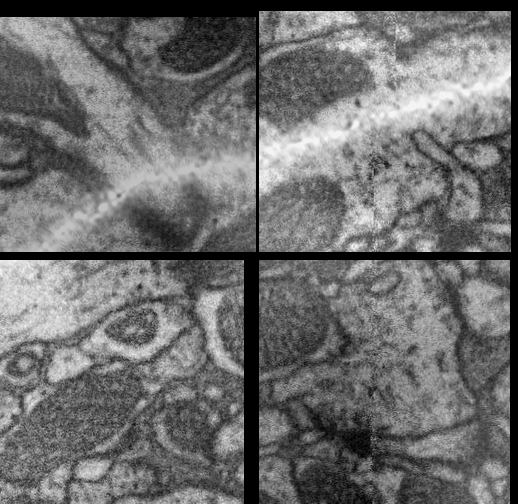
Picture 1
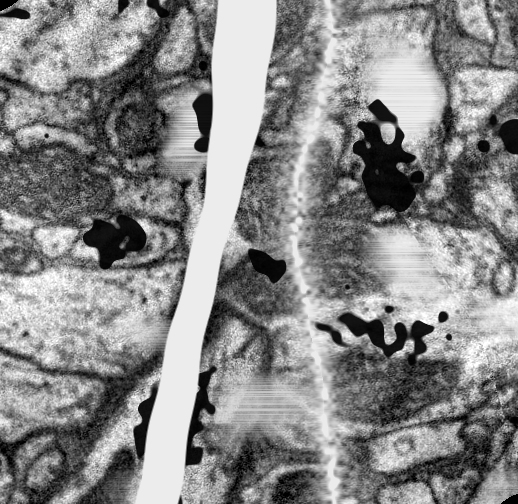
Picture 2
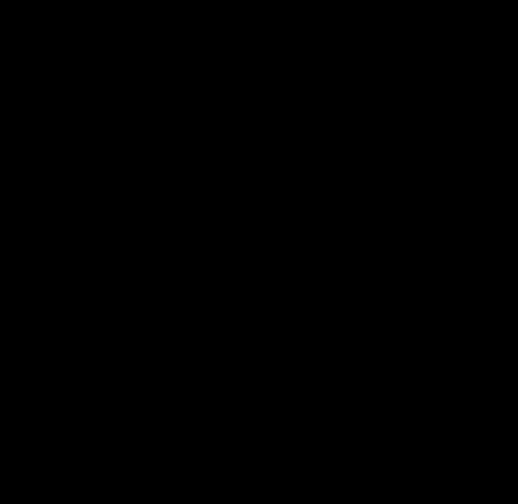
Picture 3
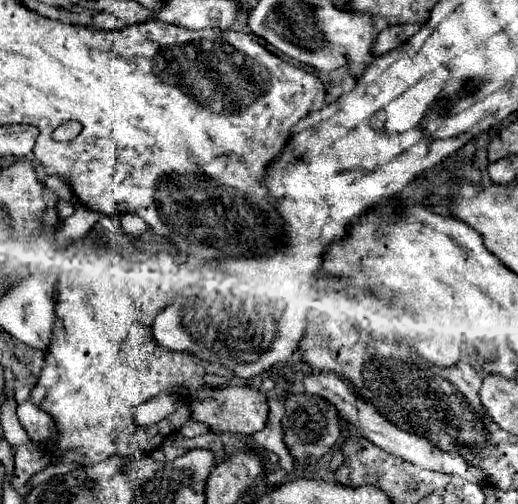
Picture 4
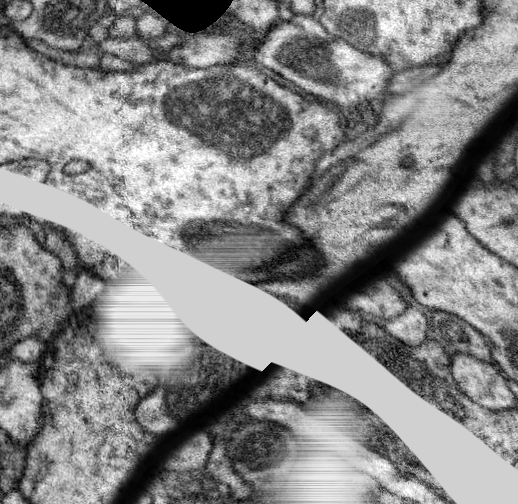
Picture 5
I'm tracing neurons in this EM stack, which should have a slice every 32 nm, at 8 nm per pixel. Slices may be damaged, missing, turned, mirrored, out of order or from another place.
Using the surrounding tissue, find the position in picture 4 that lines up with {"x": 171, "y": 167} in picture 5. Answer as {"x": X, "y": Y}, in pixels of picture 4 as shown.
{"x": 157, "y": 121}

